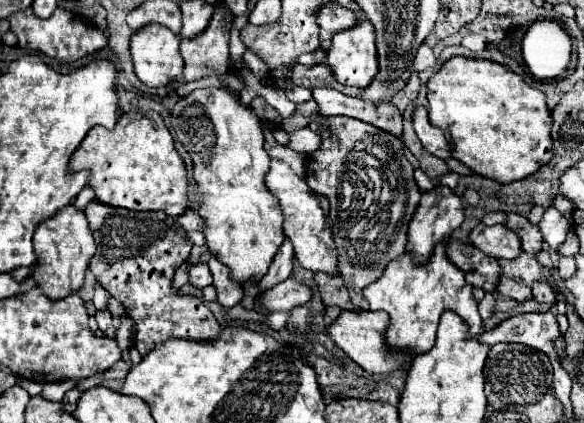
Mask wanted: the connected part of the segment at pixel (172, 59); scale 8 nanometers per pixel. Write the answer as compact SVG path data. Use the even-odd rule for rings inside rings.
M159 23L135 31L131 35L131 59L139 81L149 87L161 87L179 77L183 73L179 43L181 37Z

